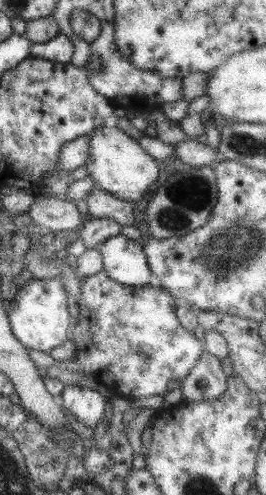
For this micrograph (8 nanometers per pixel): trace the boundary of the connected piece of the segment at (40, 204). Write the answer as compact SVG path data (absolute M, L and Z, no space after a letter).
M36 193L35 195L36 198L32 201L32 205L28 207L27 211L30 222L34 223L35 226L44 227L49 229L51 232L60 232L67 235L81 223L80 214L82 207L75 205L68 199L60 201L60 199L54 198L52 195L40 199L40 194Z

